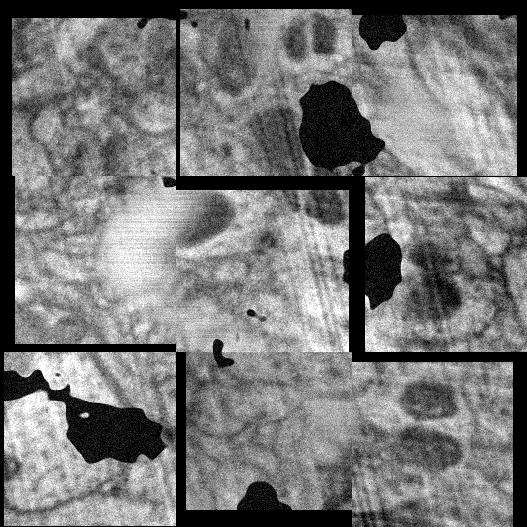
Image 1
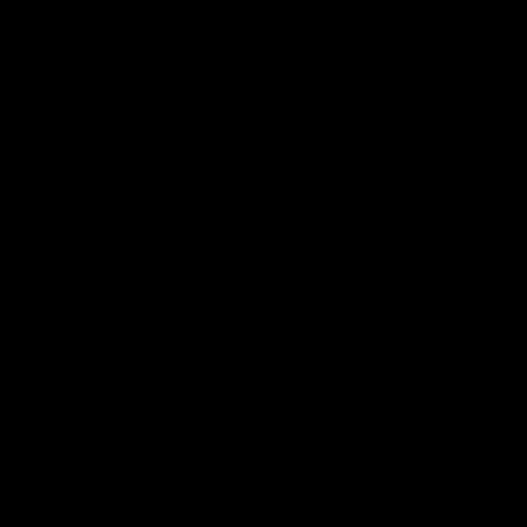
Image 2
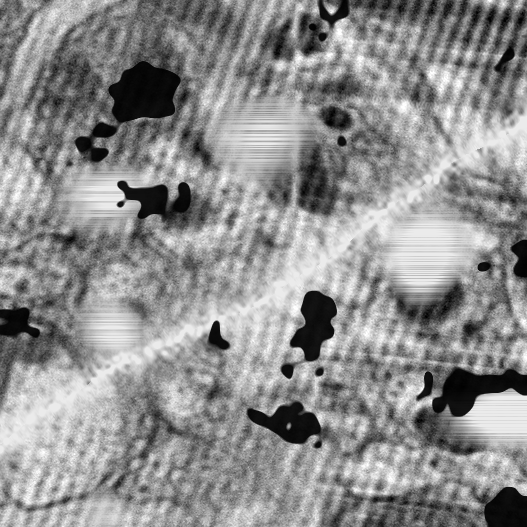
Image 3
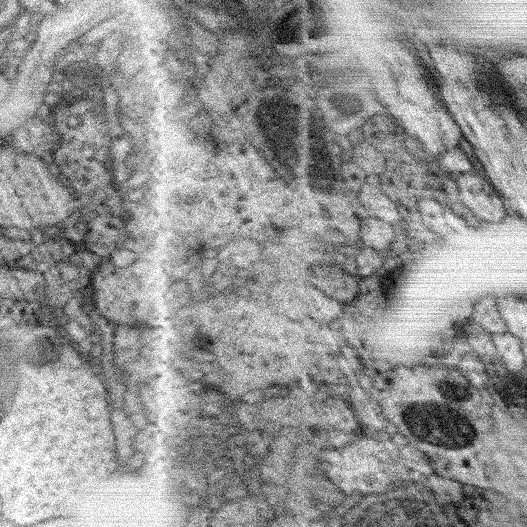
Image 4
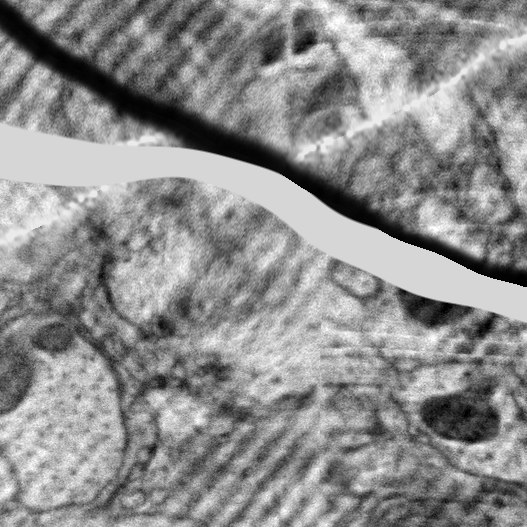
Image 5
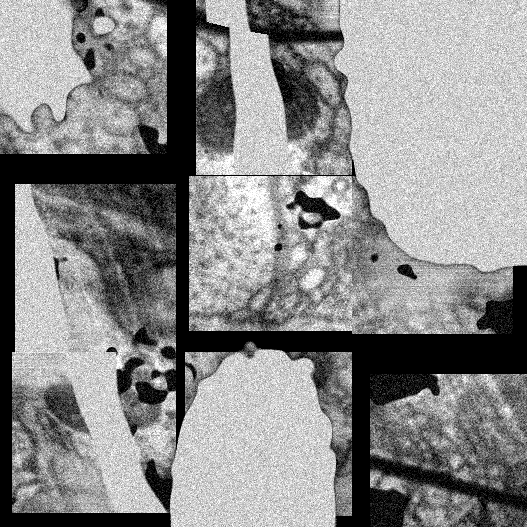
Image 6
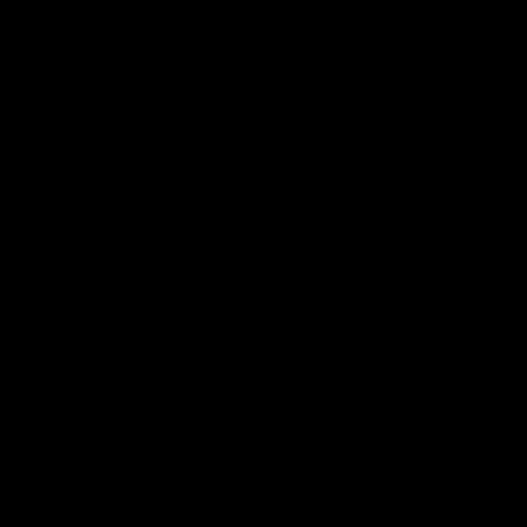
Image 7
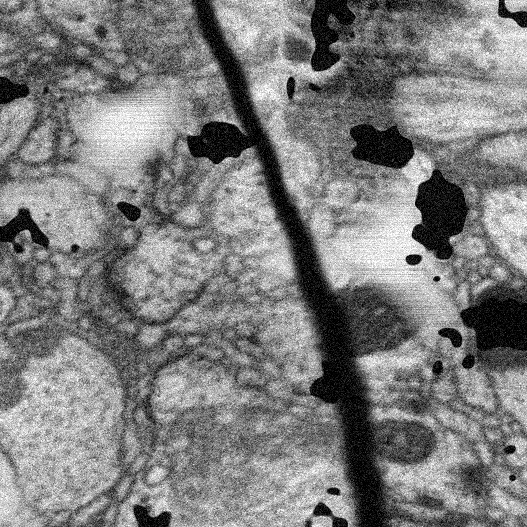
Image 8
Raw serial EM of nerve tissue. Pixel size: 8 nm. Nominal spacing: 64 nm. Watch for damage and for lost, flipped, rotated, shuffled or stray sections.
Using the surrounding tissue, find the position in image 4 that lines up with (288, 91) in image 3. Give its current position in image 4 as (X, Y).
(297, 75)

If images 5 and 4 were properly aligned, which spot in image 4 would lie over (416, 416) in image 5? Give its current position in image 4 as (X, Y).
(395, 419)

